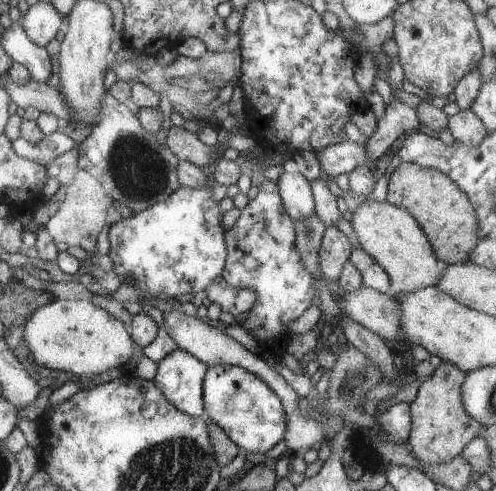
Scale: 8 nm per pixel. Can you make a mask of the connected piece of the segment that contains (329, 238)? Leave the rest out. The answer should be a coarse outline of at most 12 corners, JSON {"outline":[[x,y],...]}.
{"outline":[[328,227],[319,248],[323,282],[338,282],[351,252],[341,230]]}

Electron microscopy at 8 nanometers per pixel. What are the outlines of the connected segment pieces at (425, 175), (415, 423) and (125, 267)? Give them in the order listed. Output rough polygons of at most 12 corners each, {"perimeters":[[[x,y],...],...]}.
{"perimeters":[[[401,162],[386,200],[418,221],[436,258],[469,261],[477,214],[447,174]],[[442,362],[409,404],[411,454],[454,460],[480,423],[461,399],[468,373]],[[212,186],[109,227],[120,282],[205,291],[227,246]]]}

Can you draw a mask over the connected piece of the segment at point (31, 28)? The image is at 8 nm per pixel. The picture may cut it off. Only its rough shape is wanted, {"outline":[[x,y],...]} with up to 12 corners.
{"outline":[[40,1],[21,25],[45,48],[56,38],[62,7]]}

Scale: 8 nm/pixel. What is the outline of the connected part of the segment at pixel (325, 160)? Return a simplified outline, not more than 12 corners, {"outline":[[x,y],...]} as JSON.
{"outline":[[349,140],[316,153],[330,179],[368,162],[365,143]]}

